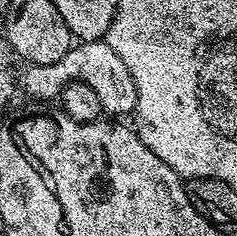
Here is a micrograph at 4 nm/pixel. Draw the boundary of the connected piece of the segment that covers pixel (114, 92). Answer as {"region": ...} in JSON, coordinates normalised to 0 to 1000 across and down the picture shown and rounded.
{"region":[[[447,165],[430,174],[333,174],[304,186],[270,242],[241,267],[190,267],[186,275],[110,280],[114,314],[93,314],[89,360],[114,373],[114,394],[131,411],[152,411],[165,428],[215,428],[262,415],[266,373],[291,352],[338,343],[376,369],[392,369],[392,386],[426,415],[426,453],[439,483],[485,487],[468,479],[536,479],[536,487],[565,483],[570,441],[578,436],[578,352],[561,352],[561,318],[544,318],[544,284],[527,284],[527,250],[511,250],[511,233],[494,233],[494,216],[477,216],[477,199],[460,199]]]}

